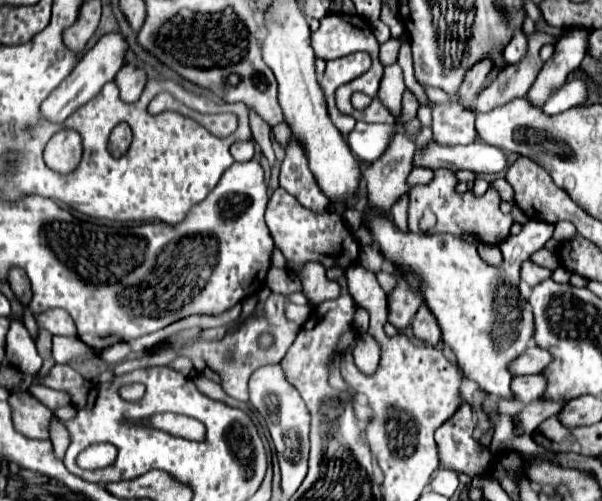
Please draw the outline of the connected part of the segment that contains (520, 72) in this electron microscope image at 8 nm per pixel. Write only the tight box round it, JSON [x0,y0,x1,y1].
[474,31,562,113]

